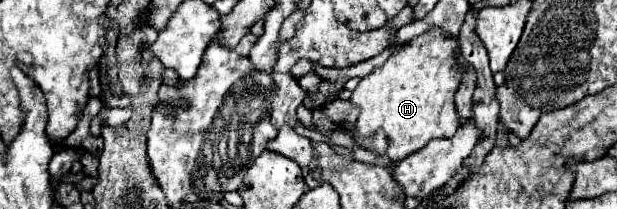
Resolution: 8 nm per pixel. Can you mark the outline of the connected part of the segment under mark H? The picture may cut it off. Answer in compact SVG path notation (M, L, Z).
M432 29L432 33L412 39L382 67L376 67L366 79L362 79L350 97L360 111L354 135L372 137L378 131L384 131L388 139L386 155L392 163L420 151L430 139L452 137L460 127L454 109L454 89L458 89L462 79L462 71L456 67L454 49L456 41L452 37Z

